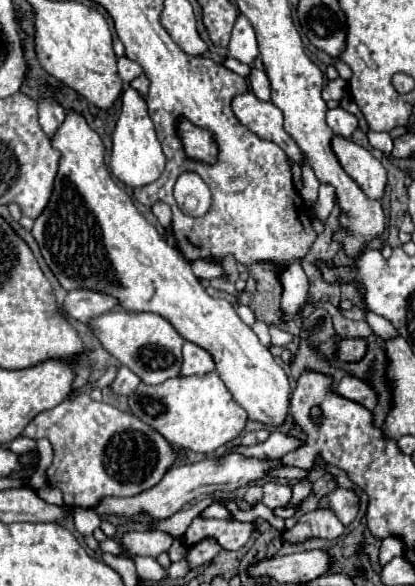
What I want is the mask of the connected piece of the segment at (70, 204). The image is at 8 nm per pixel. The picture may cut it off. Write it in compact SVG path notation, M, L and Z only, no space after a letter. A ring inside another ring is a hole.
M67 113L65 123L51 139L51 145L61 151L61 161L51 199L43 213L35 219L33 237L39 243L43 259L61 283L61 287L65 291L91 289L97 293L105 293L115 297L119 305L127 311L151 311L165 317L183 339L207 349L213 355L219 377L233 393L233 399L247 411L251 421L259 421L263 425L281 425L285 421L285 415L289 413L291 395L285 371L275 363L271 351L259 343L251 327L247 327L239 319L235 307L227 299L219 301L209 297L199 279L193 275L189 261L179 253L179 249L171 249L157 233L157 229L137 211L132 197L107 170L103 161L105 149L99 135L85 123L81 115Z

